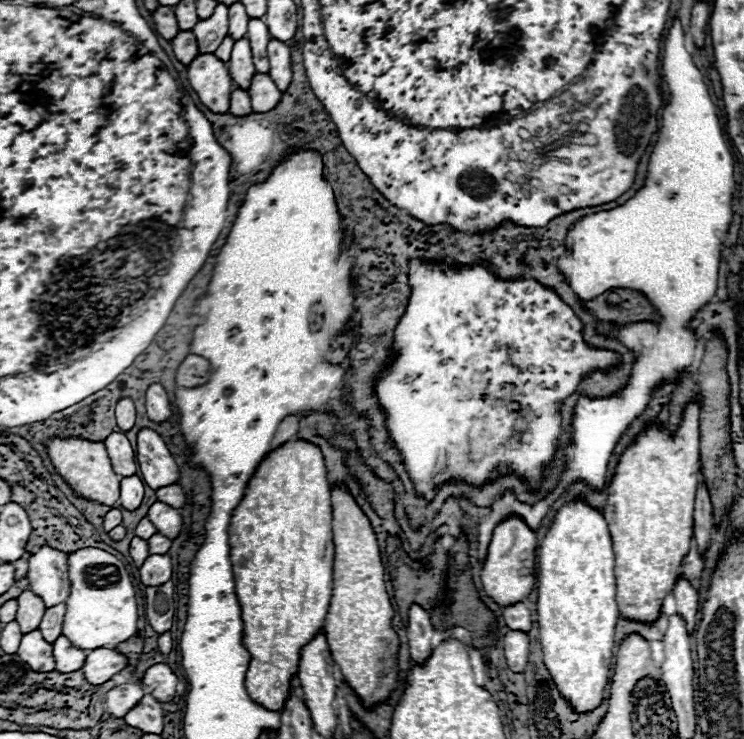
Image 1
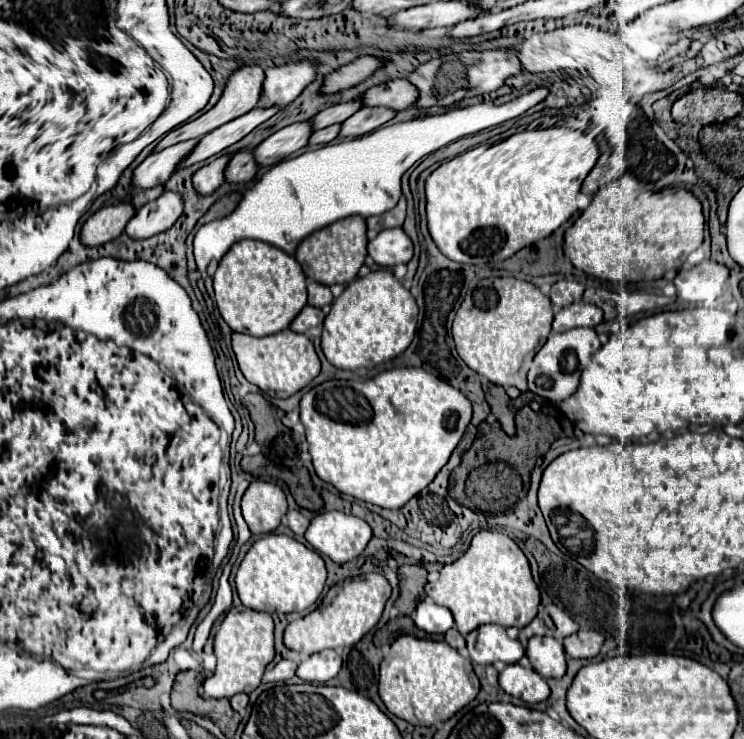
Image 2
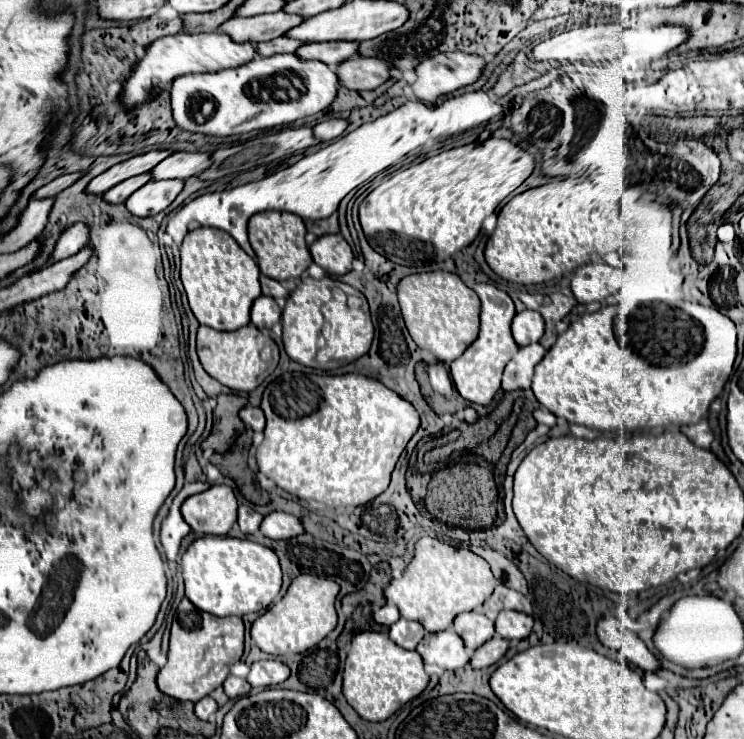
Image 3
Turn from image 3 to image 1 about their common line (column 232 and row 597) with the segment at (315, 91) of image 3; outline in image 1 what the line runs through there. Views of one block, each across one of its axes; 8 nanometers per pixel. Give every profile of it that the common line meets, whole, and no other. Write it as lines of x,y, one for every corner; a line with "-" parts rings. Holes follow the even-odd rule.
82,548
68,552
70,598
66,600
66,618
62,634
80,650
114,648
136,634
138,606
134,586
126,566
100,548

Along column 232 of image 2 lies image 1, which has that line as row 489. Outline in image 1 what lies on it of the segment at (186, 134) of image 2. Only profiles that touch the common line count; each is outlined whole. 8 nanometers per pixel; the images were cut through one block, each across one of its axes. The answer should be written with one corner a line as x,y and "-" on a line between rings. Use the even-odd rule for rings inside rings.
52,436
46,444
48,456
56,468
56,472
66,478
82,494
82,498
90,498
92,502
102,502
106,506
114,506
120,498
120,476
112,470
108,452
102,442
90,442
86,438
56,438

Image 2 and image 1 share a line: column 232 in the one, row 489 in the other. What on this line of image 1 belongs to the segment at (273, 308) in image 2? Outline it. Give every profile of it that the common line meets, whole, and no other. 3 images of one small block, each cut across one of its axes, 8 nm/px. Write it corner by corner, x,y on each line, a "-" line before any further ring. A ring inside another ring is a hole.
290,440
268,452
258,464
246,486
242,502
236,506
230,522
232,572
236,594
242,602
242,620
246,626
244,644
252,654
246,674
248,694
268,710
282,710
288,698
290,676
298,672
300,648
308,644
324,626
332,596
332,504
324,456
320,446
308,440

